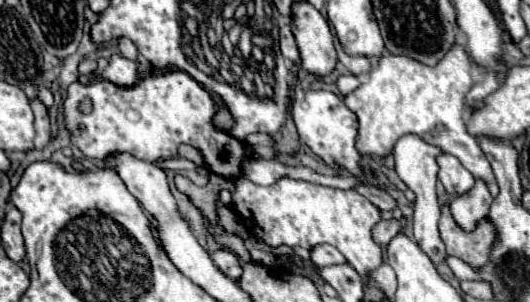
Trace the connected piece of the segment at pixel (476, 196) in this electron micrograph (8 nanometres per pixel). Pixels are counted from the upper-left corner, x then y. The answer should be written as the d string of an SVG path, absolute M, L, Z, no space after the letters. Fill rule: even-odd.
M476 180L476 184L466 192L450 200L450 210L454 220L464 228L472 230L480 218L488 216L492 204L492 196L488 192L488 186L484 180Z

